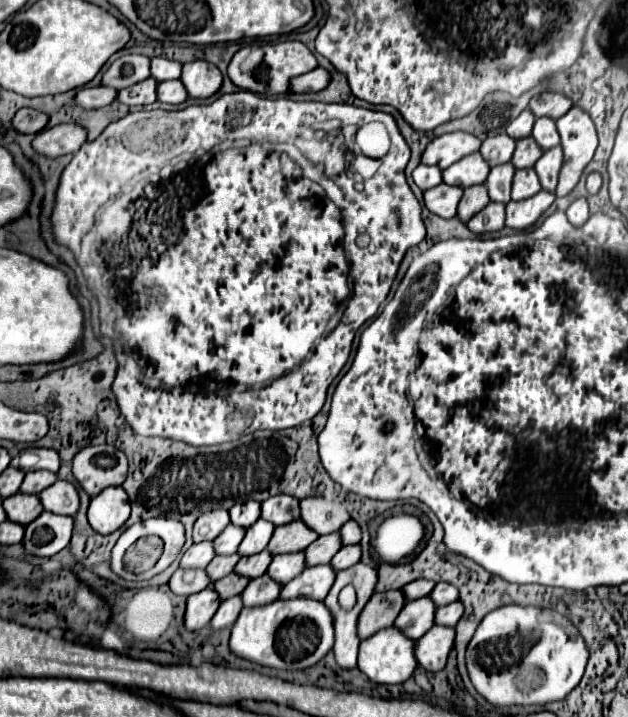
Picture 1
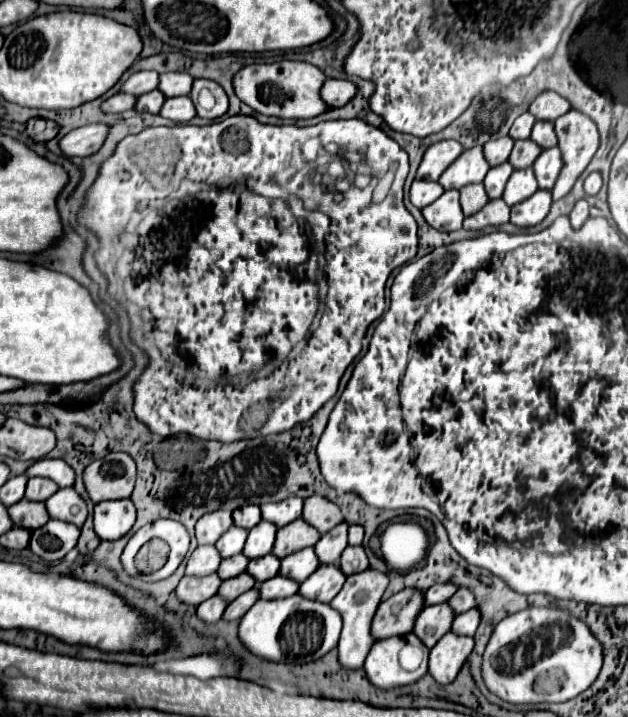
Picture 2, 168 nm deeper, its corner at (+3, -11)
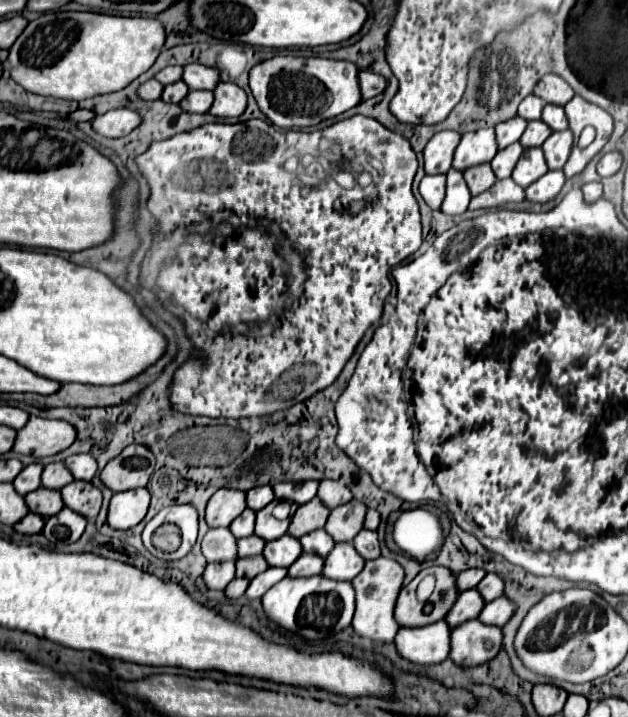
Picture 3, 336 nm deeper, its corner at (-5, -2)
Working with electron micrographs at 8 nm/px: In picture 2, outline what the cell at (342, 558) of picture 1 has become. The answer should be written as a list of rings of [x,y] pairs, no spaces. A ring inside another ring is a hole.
[[[358,545],[358,547],[346,547],[342,557],[340,557],[340,569],[346,573],[346,575],[352,575],[352,573],[360,573],[364,569],[368,569],[368,557],[364,553],[364,549]]]

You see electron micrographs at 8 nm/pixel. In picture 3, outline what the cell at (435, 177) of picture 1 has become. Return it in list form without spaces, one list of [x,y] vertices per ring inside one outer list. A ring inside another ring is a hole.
[[[436,174],[436,176],[424,176],[420,182],[420,194],[424,202],[432,210],[440,210],[442,200],[444,200],[444,186],[446,186],[446,176]]]

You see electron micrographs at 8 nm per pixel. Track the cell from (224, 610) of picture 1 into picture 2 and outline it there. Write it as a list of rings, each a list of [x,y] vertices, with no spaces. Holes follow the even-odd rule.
[[[250,589],[248,593],[240,595],[240,599],[228,603],[228,607],[226,607],[222,619],[224,619],[224,621],[238,621],[238,619],[242,619],[242,615],[244,615],[244,613],[246,613],[254,603],[256,603],[256,599],[258,599],[256,591]]]

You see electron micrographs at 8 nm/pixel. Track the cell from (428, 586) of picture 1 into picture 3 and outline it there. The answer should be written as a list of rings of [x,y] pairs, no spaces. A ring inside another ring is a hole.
[[[480,568],[464,570],[464,572],[460,572],[460,574],[456,576],[456,578],[458,578],[458,588],[460,588],[460,590],[476,588],[484,576],[486,576],[486,570],[480,570]]]

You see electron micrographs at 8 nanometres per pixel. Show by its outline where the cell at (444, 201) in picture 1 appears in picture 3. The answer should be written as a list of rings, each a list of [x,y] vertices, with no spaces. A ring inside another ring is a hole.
[[[450,168],[446,172],[446,198],[442,204],[442,212],[444,214],[464,214],[468,210],[468,202],[470,202],[470,190],[462,178],[462,172],[456,168]]]

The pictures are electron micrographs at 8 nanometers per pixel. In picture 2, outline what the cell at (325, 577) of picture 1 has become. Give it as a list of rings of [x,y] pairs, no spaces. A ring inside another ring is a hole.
[[[320,565],[306,581],[300,583],[300,597],[330,603],[332,597],[342,589],[346,575],[340,571],[338,565]]]

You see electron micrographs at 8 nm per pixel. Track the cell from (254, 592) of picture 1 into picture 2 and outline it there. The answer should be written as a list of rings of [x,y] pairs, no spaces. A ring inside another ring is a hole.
[[[272,577],[268,581],[262,581],[262,583],[256,583],[256,589],[258,589],[258,599],[284,599],[288,595],[294,595],[298,591],[300,583],[288,579],[288,577]]]

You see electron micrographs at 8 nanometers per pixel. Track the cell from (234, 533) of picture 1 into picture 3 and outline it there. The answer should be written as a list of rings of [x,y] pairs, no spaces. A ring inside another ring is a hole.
[[[246,508],[246,510],[230,524],[232,534],[234,534],[236,538],[244,538],[244,536],[254,534],[254,520],[256,520],[256,512]]]

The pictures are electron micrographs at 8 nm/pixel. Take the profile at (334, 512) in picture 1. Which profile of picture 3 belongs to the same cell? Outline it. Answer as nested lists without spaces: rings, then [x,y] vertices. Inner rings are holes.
[[[322,480],[320,488],[318,488],[318,498],[324,502],[326,508],[336,508],[344,502],[350,502],[352,492],[348,490],[348,486],[344,486],[342,482],[336,480]]]

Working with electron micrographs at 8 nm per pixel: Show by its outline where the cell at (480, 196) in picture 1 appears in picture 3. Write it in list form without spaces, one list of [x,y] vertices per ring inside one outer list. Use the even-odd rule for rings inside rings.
[[[484,164],[484,166],[472,166],[468,170],[464,170],[464,180],[472,192],[472,196],[478,196],[480,192],[488,190],[494,182],[496,182],[496,176],[490,168],[490,164]]]

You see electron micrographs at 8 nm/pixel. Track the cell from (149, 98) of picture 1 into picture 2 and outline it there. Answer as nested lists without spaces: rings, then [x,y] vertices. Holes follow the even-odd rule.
[[[154,89],[154,91],[150,91],[150,93],[140,95],[140,97],[136,99],[134,109],[136,109],[136,111],[146,111],[146,113],[158,113],[160,107],[162,107],[162,103],[164,103],[164,99],[166,99],[166,97],[164,97],[158,89]]]

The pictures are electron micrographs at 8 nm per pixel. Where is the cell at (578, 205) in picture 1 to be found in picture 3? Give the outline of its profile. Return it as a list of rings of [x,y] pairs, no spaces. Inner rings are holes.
[[[588,182],[582,186],[582,192],[586,202],[596,202],[602,196],[602,182]]]

